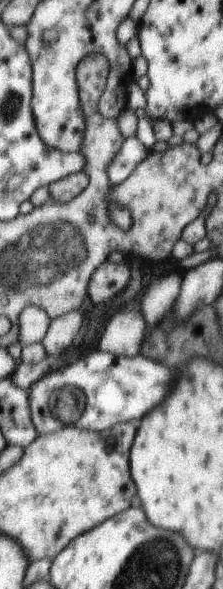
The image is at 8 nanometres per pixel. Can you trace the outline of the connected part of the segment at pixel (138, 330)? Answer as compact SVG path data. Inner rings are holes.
M139 295L133 298L130 303L122 305L122 309L108 319L108 323L106 323L104 331L101 332L100 339L98 339L98 350L118 357L131 358L140 354L140 345L143 344L147 326L137 302L138 298Z

